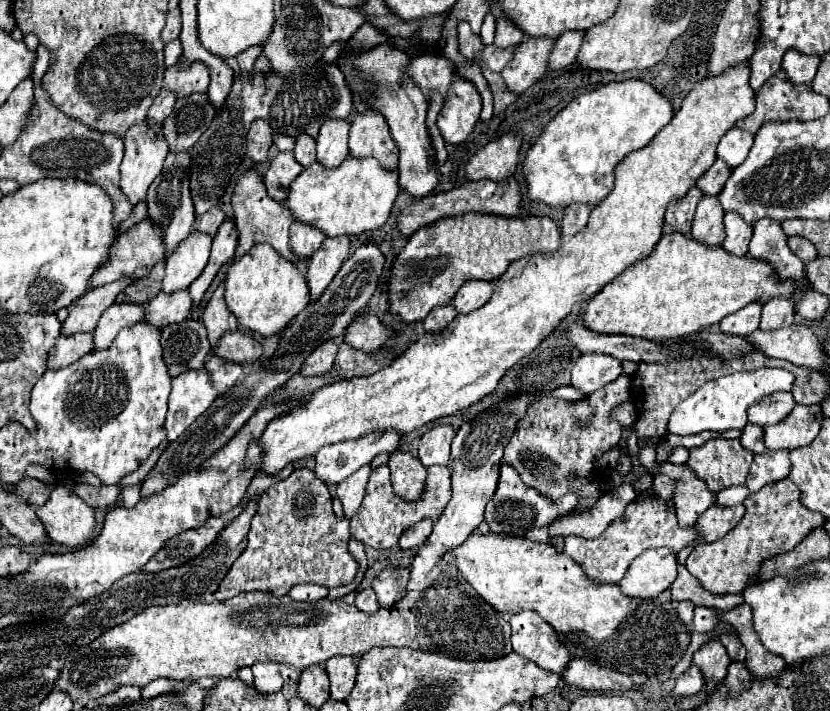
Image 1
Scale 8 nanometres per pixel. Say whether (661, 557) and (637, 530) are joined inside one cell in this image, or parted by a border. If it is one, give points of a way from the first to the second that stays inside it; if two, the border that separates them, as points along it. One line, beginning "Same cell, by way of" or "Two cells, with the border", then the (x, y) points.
Two cells, with the border (619, 585), (624, 579), (628, 568), (633, 564), (633, 561), (645, 551), (668, 547), (677, 553)

